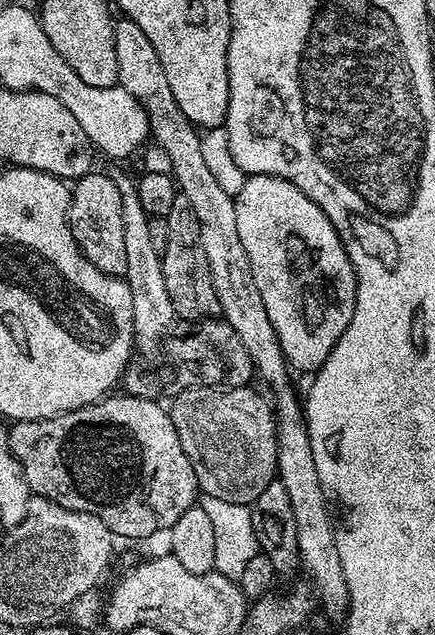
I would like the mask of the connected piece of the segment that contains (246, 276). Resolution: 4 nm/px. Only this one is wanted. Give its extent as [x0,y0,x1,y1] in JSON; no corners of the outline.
[114,17,350,617]

